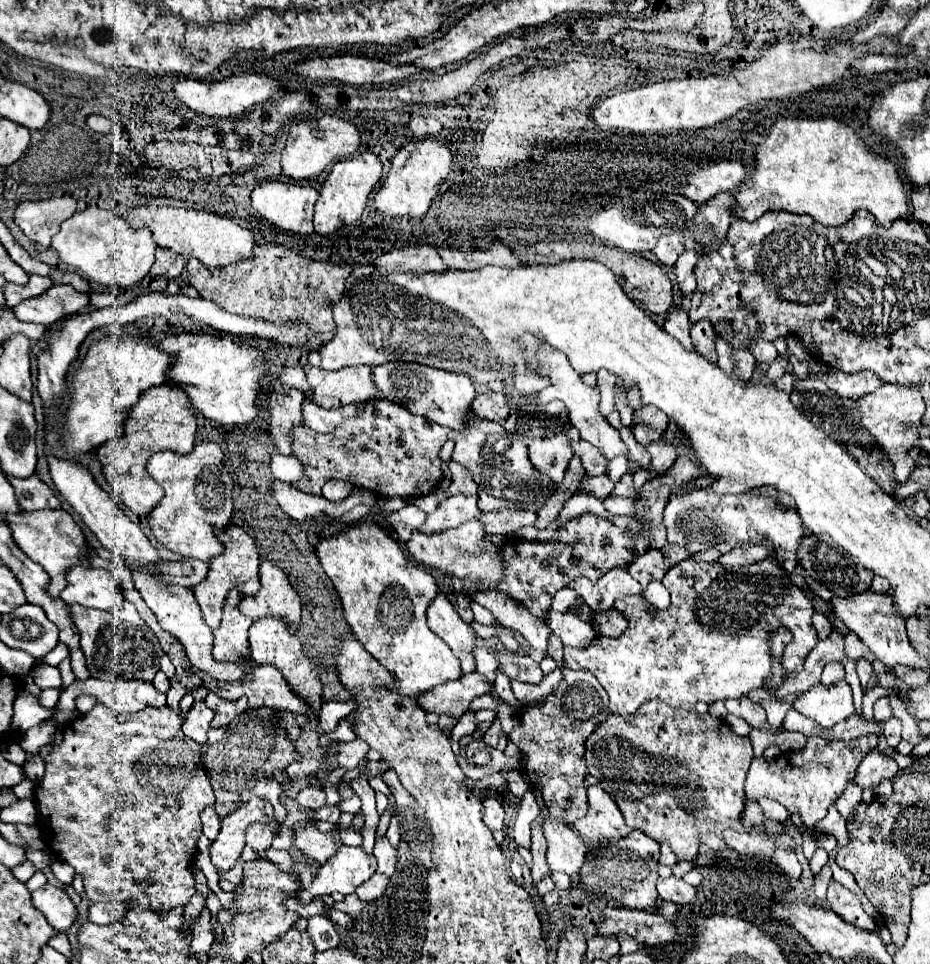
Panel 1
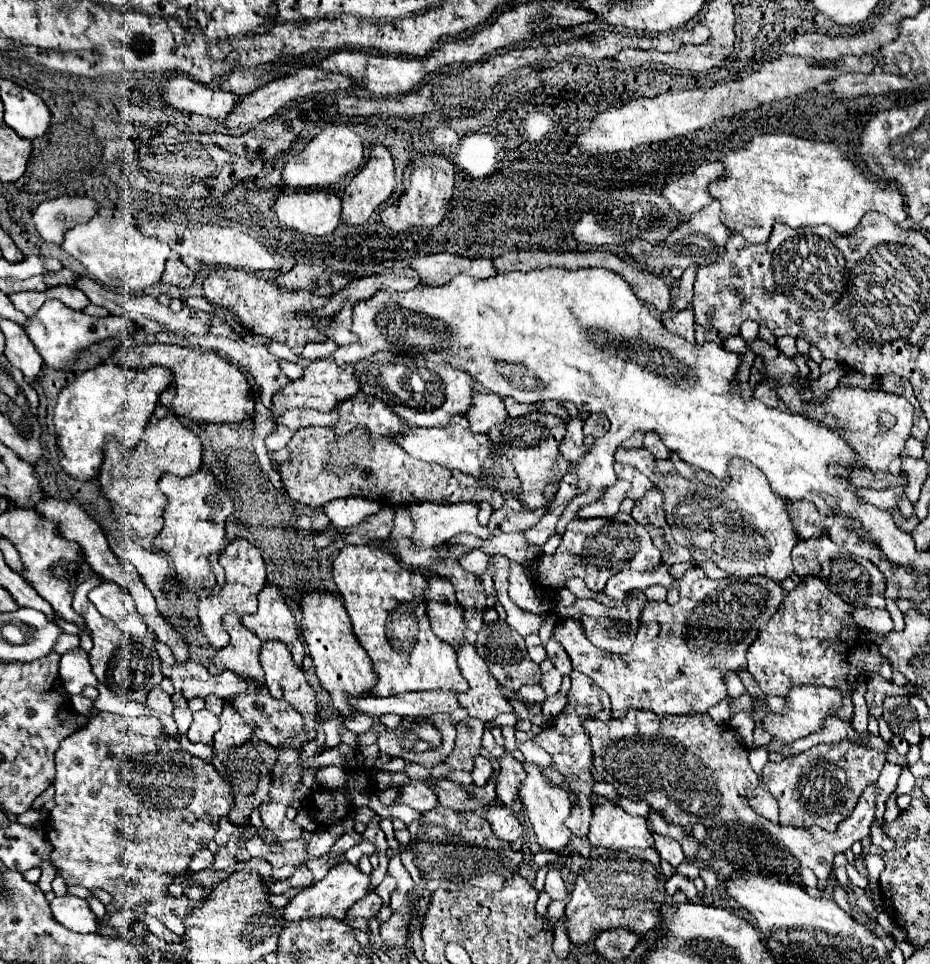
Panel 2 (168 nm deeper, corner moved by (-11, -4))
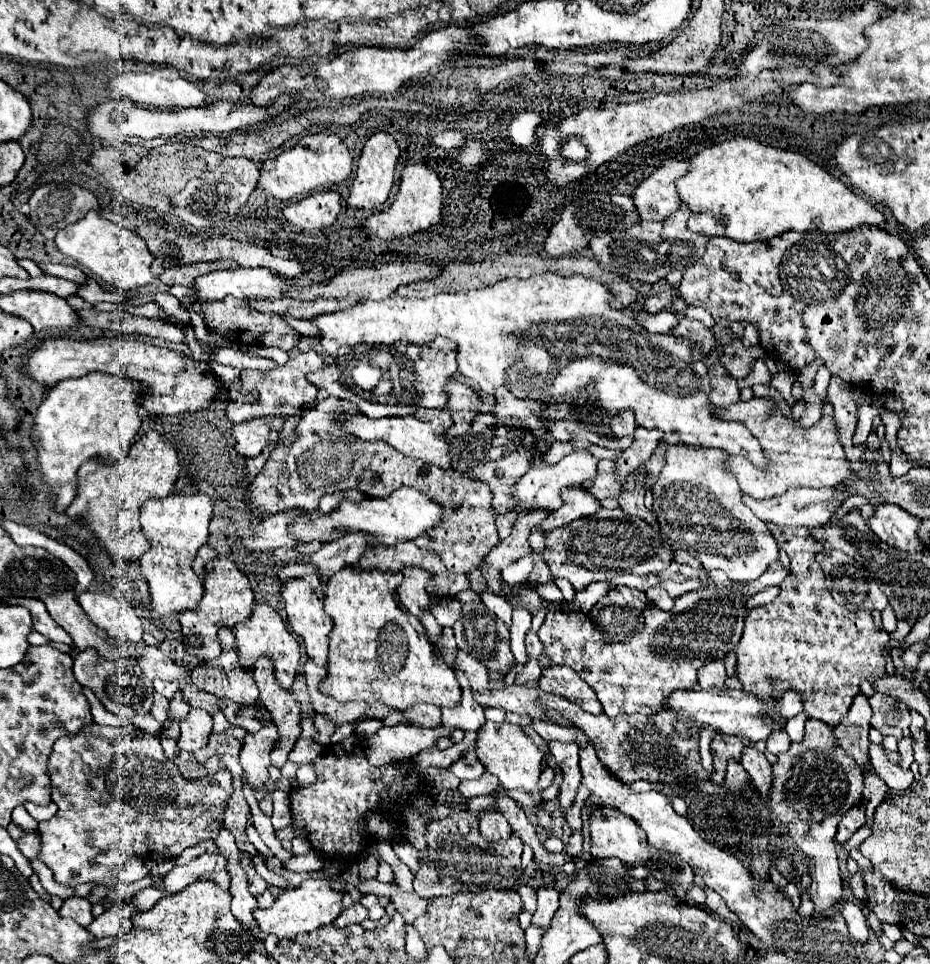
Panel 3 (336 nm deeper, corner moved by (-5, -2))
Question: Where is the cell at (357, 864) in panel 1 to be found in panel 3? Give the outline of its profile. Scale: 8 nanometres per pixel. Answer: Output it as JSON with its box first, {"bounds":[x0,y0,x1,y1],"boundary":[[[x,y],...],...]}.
{"bounds":[253,880,343,940],"boundary":[[[305,880],[299,888],[281,892],[269,908],[253,910],[253,918],[265,934],[293,940],[301,932],[313,932],[325,924],[331,924],[341,914],[341,898],[343,894],[335,892],[329,880]]]}

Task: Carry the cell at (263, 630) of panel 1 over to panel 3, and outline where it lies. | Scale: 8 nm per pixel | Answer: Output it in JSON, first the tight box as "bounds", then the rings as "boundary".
{"bounds":[253,658,301,768],"boundary":[[[269,658],[257,660],[257,664],[253,668],[253,678],[261,692],[261,700],[267,708],[267,712],[271,714],[271,720],[279,732],[277,746],[273,746],[273,750],[271,750],[271,766],[283,768],[287,762],[287,754],[293,750],[293,746],[301,734],[299,704],[291,696],[291,692],[281,690],[277,686],[277,680],[273,676],[273,664]]]}

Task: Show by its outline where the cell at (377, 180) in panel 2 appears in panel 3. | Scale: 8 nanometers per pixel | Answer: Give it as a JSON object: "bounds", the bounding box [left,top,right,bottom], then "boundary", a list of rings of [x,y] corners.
{"bounds":[349,132,399,210],"boundary":[[[387,132],[373,134],[363,146],[363,152],[361,152],[361,158],[359,158],[359,164],[357,164],[355,182],[353,182],[351,192],[349,192],[349,206],[365,208],[365,210],[381,206],[387,200],[389,190],[393,186],[397,160],[399,160],[399,146],[397,146],[395,138]]]}

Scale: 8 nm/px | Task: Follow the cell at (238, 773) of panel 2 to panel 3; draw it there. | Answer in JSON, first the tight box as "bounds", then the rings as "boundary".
{"bounds":[223,782,257,854],"boundary":[[[243,782],[239,784],[233,784],[233,796],[229,800],[229,806],[225,810],[225,822],[223,822],[223,828],[231,830],[233,836],[237,838],[237,846],[241,852],[245,854],[255,854],[257,850],[251,846],[251,842],[245,838],[245,830],[249,826],[249,804],[245,802],[243,798],[243,790],[241,790]]]}

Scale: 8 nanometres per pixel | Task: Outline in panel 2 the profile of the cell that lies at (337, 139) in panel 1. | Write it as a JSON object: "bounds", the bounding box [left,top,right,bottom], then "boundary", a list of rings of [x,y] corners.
{"bounds":[283,126,363,188],"boundary":[[[329,126],[315,136],[297,156],[293,156],[283,168],[283,182],[291,188],[327,188],[337,184],[349,172],[355,172],[363,162],[363,144],[359,136],[347,126]]]}

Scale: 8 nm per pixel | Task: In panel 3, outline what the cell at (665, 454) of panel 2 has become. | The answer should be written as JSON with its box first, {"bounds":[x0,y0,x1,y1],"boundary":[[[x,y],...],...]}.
{"bounds":[615,429,663,482],"boundary":[[[657,429],[635,430],[633,444],[627,450],[623,450],[619,454],[619,458],[615,460],[617,462],[617,468],[615,468],[617,482],[625,480],[629,472],[633,472],[635,468],[639,468],[641,464],[645,464],[649,460],[649,456],[653,454],[653,450],[659,444],[663,434],[661,430]]]}

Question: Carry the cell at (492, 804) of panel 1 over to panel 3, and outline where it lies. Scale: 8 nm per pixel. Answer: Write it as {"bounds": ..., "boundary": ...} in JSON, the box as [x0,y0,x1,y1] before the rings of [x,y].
{"bounds":[479,810,511,842],"boundary":[[[485,810],[483,814],[479,814],[479,832],[489,842],[507,840],[511,836],[509,822],[499,810]]]}

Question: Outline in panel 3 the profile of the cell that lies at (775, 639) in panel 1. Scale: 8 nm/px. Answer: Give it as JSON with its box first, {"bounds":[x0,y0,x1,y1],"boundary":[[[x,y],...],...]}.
{"bounds":[735,526,889,728],"boundary":[[[767,526],[791,560],[789,576],[781,582],[781,592],[773,602],[753,608],[745,618],[745,630],[735,650],[735,676],[747,692],[765,700],[779,700],[785,690],[797,690],[803,696],[805,714],[833,728],[859,694],[861,680],[875,682],[885,676],[883,650],[889,634],[875,628],[871,612],[851,612],[833,600],[815,560],[823,546],[807,528]]]}

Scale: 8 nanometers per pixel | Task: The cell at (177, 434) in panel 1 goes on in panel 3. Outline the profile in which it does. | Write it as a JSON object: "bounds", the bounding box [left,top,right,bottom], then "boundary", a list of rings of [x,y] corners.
{"bounds":[65,432,179,564],"boundary":[[[149,432],[131,446],[123,460],[109,466],[99,460],[91,460],[85,462],[77,474],[77,496],[65,514],[69,518],[79,518],[81,524],[101,542],[101,546],[107,548],[115,562],[127,564],[139,560],[151,548],[151,542],[143,536],[139,526],[141,506],[149,498],[169,496],[179,474],[179,460],[173,446],[163,440],[159,432]]]}

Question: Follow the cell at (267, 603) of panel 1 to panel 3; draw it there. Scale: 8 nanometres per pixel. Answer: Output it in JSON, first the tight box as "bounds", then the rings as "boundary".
{"bounds":[233,604,299,690],"boundary":[[[255,604],[253,616],[249,618],[249,622],[237,624],[233,628],[235,632],[235,640],[237,640],[237,652],[239,652],[239,666],[243,670],[251,670],[257,662],[257,658],[267,656],[273,662],[273,672],[277,678],[277,684],[283,690],[289,690],[295,678],[295,670],[299,664],[299,642],[297,638],[285,628],[281,616],[267,604]]]}

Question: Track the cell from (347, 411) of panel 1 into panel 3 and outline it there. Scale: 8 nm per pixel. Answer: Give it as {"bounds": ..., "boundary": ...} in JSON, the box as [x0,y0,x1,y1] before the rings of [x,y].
{"bounds":[231,418,283,458],"boundary":[[[255,418],[255,420],[249,420],[249,422],[235,424],[231,428],[231,434],[235,438],[233,448],[245,458],[253,458],[253,456],[261,454],[261,450],[269,442],[271,426],[279,432],[281,426],[283,426],[283,418]]]}

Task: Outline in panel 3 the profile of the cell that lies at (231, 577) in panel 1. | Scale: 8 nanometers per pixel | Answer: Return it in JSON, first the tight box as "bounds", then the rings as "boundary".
{"bounds":[179,556,253,662],"boundary":[[[219,556],[219,558],[211,560],[209,564],[205,564],[203,586],[205,586],[205,592],[203,592],[199,608],[193,610],[193,612],[183,612],[179,616],[185,650],[189,654],[197,656],[201,662],[203,660],[213,660],[221,654],[221,646],[219,646],[219,640],[217,640],[219,626],[233,628],[239,622],[247,622],[249,614],[253,610],[251,584],[249,584],[247,576],[243,572],[239,572],[237,566],[233,564],[233,560],[229,560],[227,556]]]}

